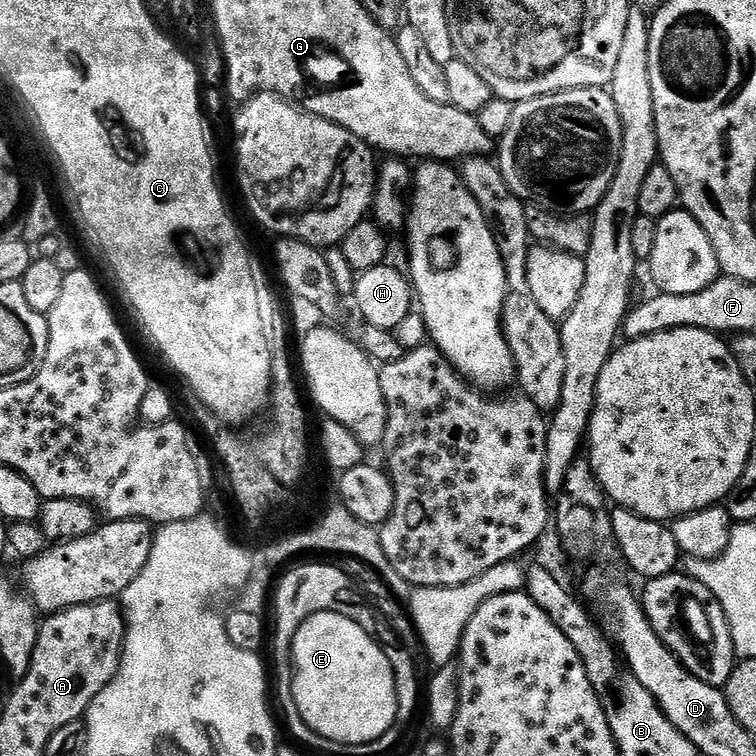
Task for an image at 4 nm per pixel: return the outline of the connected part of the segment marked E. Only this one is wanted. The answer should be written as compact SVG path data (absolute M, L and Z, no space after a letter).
M333 612L306 618L298 634L294 634L291 676L290 700L296 706L296 713L310 730L330 742L362 746L397 727L395 672L384 645L366 634L363 623Z

